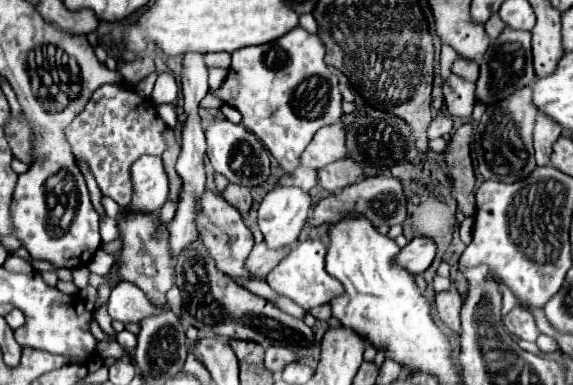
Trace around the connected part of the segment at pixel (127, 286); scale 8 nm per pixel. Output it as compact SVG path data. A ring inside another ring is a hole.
M120 281L110 295L108 301L108 315L116 321L122 323L138 323L144 317L156 315L158 309L150 305L150 301L146 299L146 295L142 293L142 289L138 289L134 283L128 281Z

